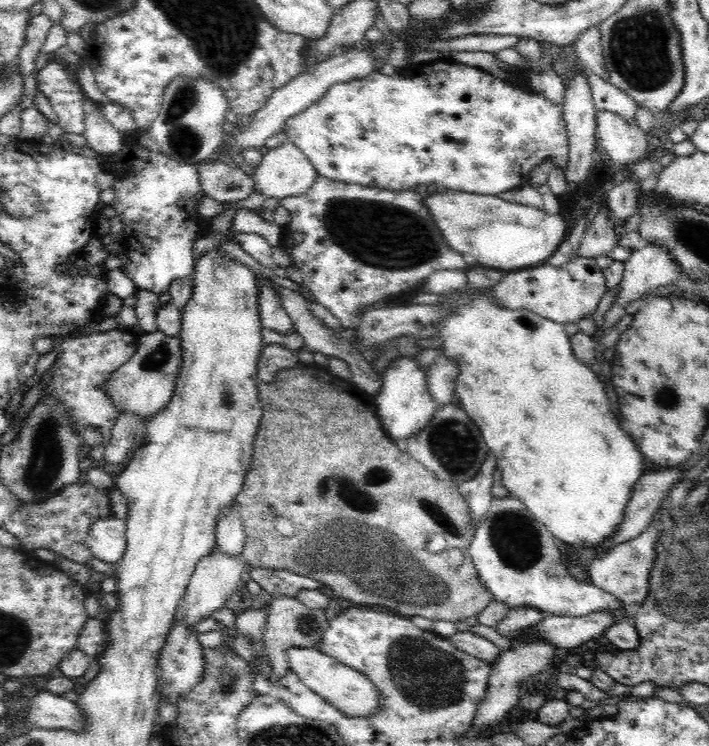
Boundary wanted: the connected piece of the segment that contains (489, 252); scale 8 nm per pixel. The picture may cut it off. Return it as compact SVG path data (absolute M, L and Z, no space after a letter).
M444 190L446 194L434 194L422 200L428 207L430 215L449 247L461 255L474 257L483 267L497 270L520 270L545 264L560 244L565 240L569 231L567 219L561 214L548 214L543 209L516 204L498 198L497 195L479 195L469 192Z

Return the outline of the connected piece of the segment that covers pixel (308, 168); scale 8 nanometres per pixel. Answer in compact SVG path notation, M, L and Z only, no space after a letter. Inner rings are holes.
M286 141L278 148L266 152L256 167L253 178L255 191L264 193L266 198L283 198L304 194L318 179L317 169L292 142Z

